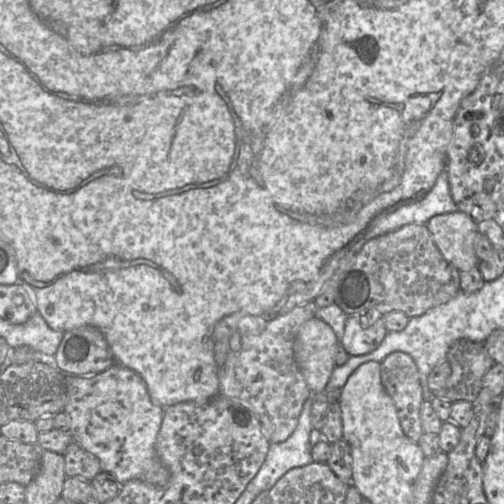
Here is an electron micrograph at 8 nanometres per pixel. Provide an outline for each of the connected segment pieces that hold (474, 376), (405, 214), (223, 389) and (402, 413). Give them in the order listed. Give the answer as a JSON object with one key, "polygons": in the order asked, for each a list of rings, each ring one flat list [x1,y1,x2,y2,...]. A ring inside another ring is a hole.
{"polygons":[[[457,339,450,345,446,360,451,374,442,387,432,391,433,396,450,403,465,400,474,404,482,389,483,376,495,363,484,343]],[[444,169,429,192,414,200,399,202,378,214,358,237,371,240,406,224,427,224,435,215,455,211,458,206,451,196,448,173]],[[310,301,308,303,298,305,294,307,293,309,277,317,274,317,272,319,265,319,265,318,255,319,251,317,251,315,230,315,228,317,223,318,223,319,227,319,228,327,233,327,235,330,239,331,239,350,231,350,227,356,227,359,224,365,219,368,219,371,218,371,219,394,226,397,238,399,242,401,243,403,248,404,257,415,261,424,262,432,270,444,284,442,286,439,290,437,290,435,293,433,293,431,295,430,298,424,298,420,299,420,304,402,313,394,310,388,308,387,302,373,297,367,297,364,294,359,293,346,294,346,294,341,295,341,297,332,302,326,302,324,310,320,311,318,315,317,316,312,317,312,317,306,315,302]],[[392,352,380,363,382,384,394,401,404,434,418,442,424,434,420,420,423,391,413,358,405,352]]]}

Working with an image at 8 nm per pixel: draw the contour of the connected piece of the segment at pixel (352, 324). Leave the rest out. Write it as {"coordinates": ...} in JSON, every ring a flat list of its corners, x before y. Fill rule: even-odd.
{"coordinates":[[368,309,348,316,340,344,349,356,364,355,374,351,386,334,383,314]]}

